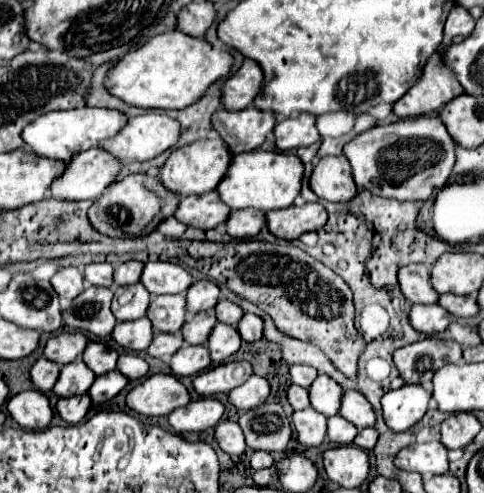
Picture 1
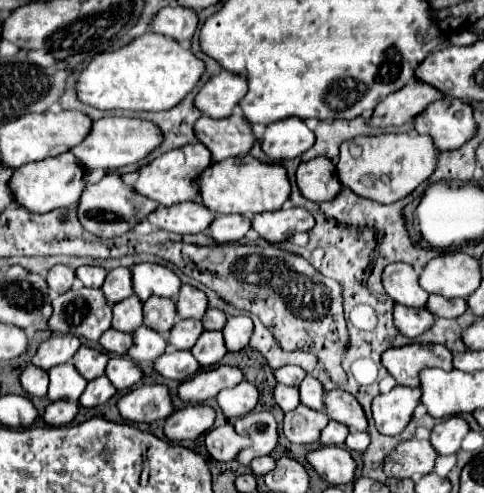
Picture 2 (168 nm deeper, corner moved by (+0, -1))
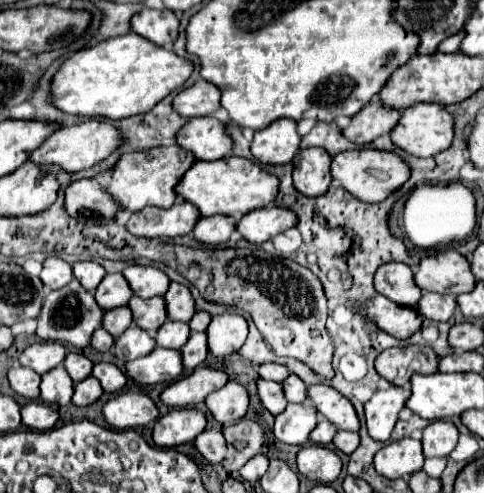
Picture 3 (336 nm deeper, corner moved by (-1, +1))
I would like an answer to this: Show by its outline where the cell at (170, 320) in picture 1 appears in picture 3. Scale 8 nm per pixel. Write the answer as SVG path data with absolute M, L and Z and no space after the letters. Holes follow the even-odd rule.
M133 296L129 300L129 308L133 312L133 322L143 328L149 336L155 336L157 328L165 322L165 300L161 296L157 298L149 298L149 300L143 300L139 296Z

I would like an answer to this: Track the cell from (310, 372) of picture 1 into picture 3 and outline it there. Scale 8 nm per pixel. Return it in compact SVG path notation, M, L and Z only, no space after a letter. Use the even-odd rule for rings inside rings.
M261 364L259 368L257 368L257 374L261 376L261 378L265 378L265 380L275 380L275 382L279 382L279 380L285 380L285 376L289 374L289 370L285 368L285 366L281 366L281 364Z

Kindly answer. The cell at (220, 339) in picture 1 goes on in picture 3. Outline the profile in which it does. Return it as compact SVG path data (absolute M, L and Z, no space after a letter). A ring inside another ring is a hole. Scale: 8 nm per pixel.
M191 334L185 346L181 346L181 360L187 370L197 368L205 358L207 358L207 344L205 344L205 334Z

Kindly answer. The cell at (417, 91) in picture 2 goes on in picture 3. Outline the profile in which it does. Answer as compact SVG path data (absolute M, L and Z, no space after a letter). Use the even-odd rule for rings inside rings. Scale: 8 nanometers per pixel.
M371 100L371 104L361 108L361 112L351 118L349 126L345 126L341 134L353 144L369 144L377 136L389 134L399 116L401 112L381 112L381 108L377 108L377 104Z

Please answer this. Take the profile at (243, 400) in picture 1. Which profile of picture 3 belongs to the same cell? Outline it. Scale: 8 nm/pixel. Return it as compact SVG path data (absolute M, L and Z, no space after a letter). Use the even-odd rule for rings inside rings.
M227 382L221 390L209 394L205 404L219 424L231 426L245 416L249 408L249 394L241 384Z

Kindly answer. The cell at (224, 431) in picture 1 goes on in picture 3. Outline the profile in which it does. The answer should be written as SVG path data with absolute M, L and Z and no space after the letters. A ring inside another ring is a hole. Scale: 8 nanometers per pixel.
M205 430L195 438L193 444L199 454L211 464L219 464L225 456L225 438L221 430Z

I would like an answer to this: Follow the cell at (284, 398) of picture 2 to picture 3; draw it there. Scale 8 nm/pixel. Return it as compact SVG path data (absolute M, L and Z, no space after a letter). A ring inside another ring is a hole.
M257 378L255 384L257 384L257 394L259 394L259 398L261 398L261 404L263 404L273 416L285 410L287 402L285 402L285 396L281 396L281 384L279 384L279 382L269 382L269 380Z

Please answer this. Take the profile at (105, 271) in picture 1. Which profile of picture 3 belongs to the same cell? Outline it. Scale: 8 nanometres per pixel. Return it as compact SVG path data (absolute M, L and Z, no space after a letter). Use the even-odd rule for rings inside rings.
M75 262L73 264L73 276L81 282L81 286L85 286L87 290L95 290L99 286L99 282L105 276L105 270L101 264L97 262Z

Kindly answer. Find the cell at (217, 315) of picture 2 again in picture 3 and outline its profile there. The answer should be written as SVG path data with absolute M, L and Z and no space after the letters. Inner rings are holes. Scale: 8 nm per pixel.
M195 312L193 318L189 320L189 328L193 332L205 332L205 328L209 326L209 320L211 320L211 316L207 312Z

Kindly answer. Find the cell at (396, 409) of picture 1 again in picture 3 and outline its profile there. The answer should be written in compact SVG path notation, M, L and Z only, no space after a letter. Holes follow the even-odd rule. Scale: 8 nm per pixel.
M399 386L377 390L371 396L371 400L365 404L365 424L373 440L377 442L389 440L393 426L397 422L397 416L403 410L407 398L409 398L409 390Z

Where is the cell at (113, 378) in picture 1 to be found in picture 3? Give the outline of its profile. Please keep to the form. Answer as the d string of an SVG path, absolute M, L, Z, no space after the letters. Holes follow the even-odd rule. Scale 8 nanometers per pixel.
M89 376L89 378L85 378L83 382L75 384L75 394L73 394L73 400L71 400L71 402L73 402L75 406L89 406L89 404L93 404L101 394L103 394L101 384L97 384L97 378Z

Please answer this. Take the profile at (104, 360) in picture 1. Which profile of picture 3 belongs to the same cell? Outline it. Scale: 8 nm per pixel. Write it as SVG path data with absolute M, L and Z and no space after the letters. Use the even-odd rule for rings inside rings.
M69 352L65 356L65 370L69 372L71 380L73 382L81 382L85 380L89 374L91 374L91 368L93 368L93 362L87 360L83 354L79 352Z

